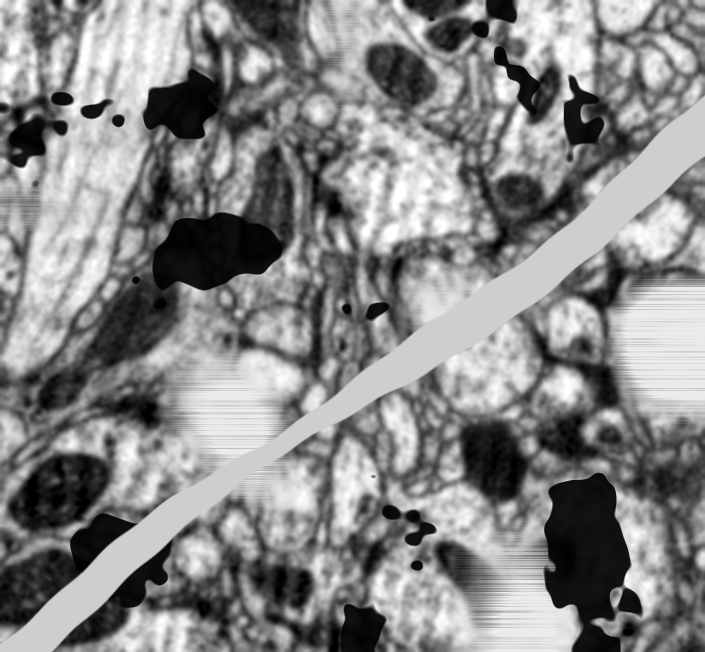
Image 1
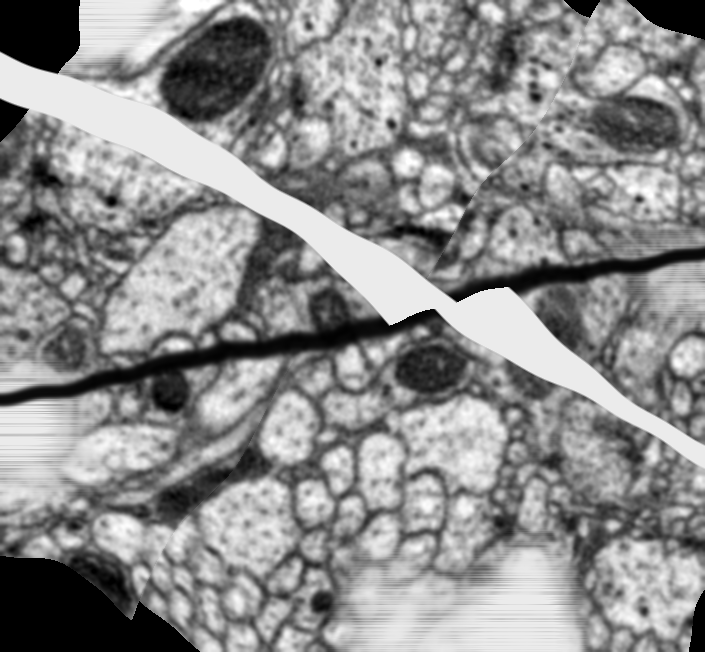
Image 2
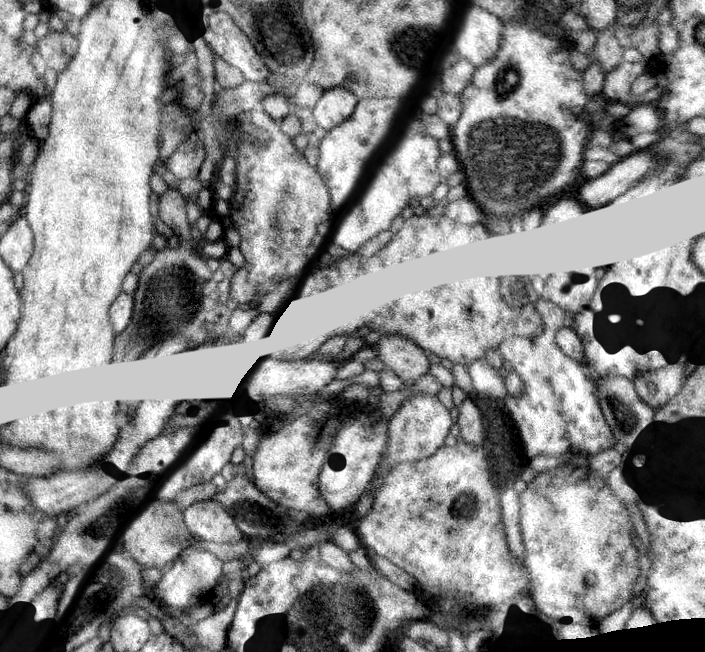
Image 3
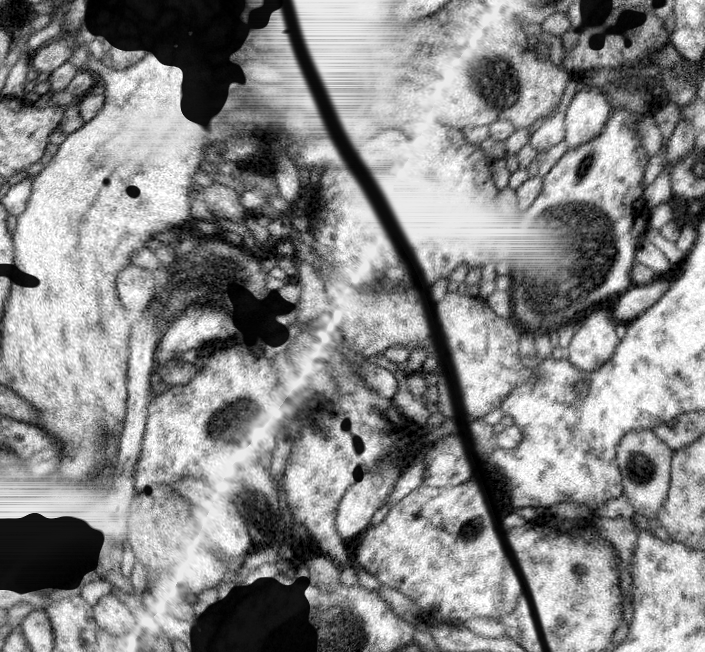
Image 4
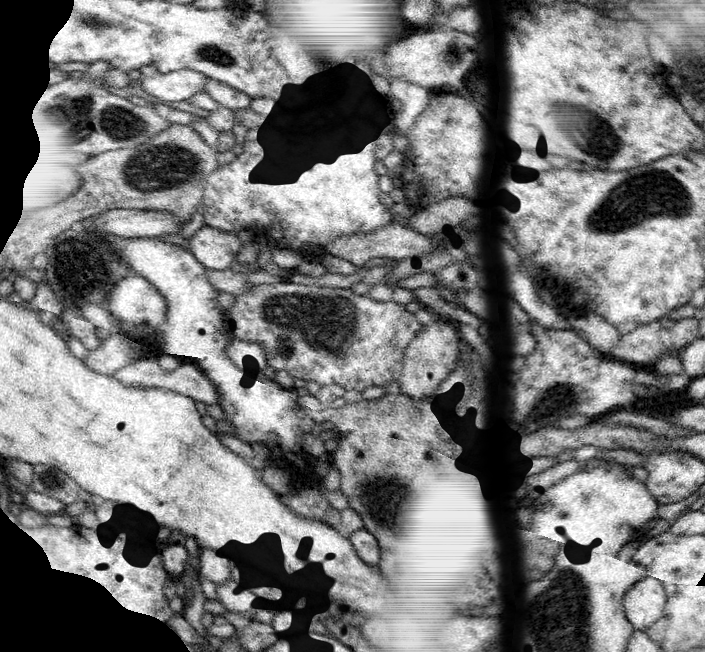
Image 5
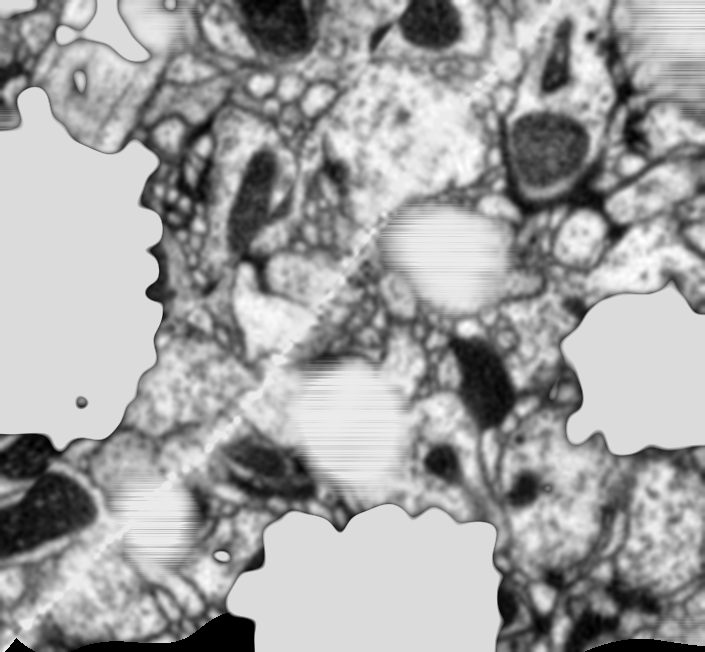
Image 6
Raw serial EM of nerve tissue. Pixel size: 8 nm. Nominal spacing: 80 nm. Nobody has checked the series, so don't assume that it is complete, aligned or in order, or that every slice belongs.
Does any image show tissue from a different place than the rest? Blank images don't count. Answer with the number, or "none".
2

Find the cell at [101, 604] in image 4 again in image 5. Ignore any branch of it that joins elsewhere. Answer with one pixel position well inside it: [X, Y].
[646, 601]

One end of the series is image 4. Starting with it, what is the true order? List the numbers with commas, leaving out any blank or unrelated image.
4, 3, 6, 1, 5

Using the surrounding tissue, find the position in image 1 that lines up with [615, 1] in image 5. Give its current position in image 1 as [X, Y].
[697, 574]

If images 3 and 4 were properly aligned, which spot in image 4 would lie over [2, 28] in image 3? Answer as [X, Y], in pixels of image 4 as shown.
[79, 15]

